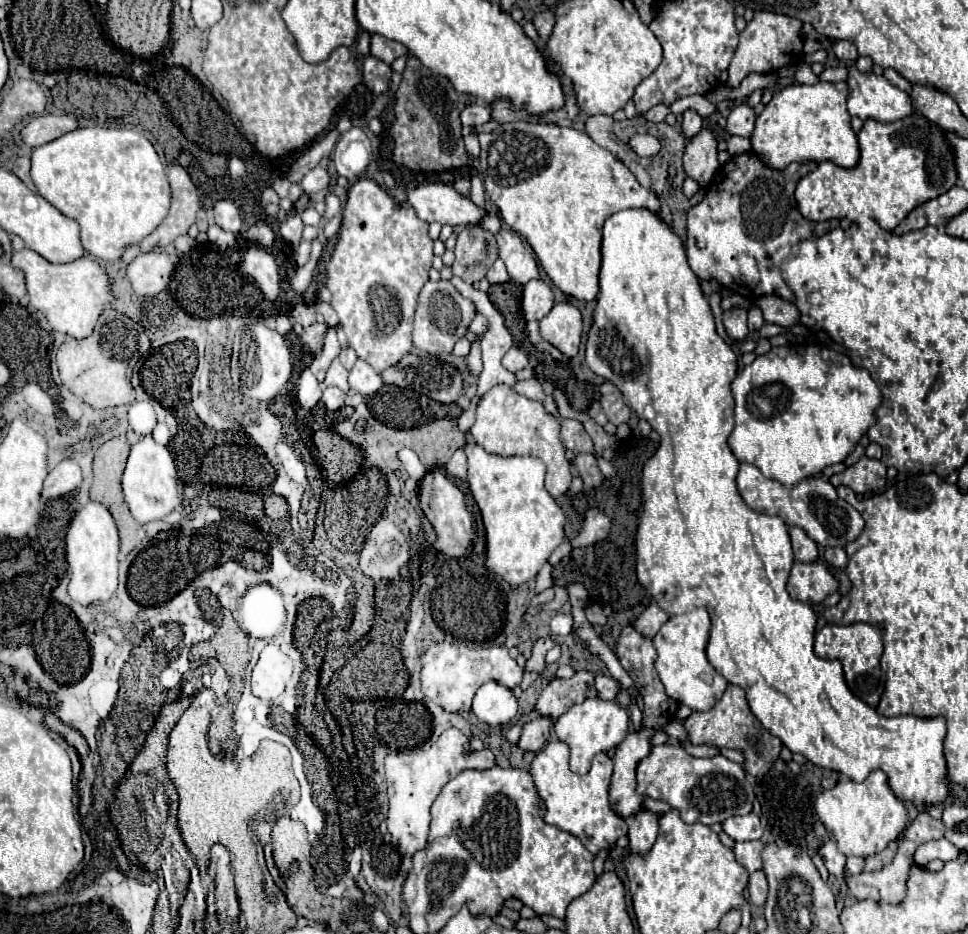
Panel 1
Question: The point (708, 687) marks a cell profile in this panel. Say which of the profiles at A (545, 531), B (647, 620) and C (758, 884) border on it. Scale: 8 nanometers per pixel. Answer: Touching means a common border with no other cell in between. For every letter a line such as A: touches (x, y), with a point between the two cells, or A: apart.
A: apart
B: touches (660, 628)
C: apart

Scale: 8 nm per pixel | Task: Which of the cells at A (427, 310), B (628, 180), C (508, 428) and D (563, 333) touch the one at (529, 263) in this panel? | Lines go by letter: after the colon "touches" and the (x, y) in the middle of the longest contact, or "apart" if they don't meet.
A: apart
B: touches (524, 239)
C: apart
D: apart

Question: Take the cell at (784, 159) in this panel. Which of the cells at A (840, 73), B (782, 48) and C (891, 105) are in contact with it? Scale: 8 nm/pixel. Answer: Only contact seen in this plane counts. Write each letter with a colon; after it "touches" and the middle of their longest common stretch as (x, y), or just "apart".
A: touches (832, 82)
B: apart
C: touches (846, 99)

